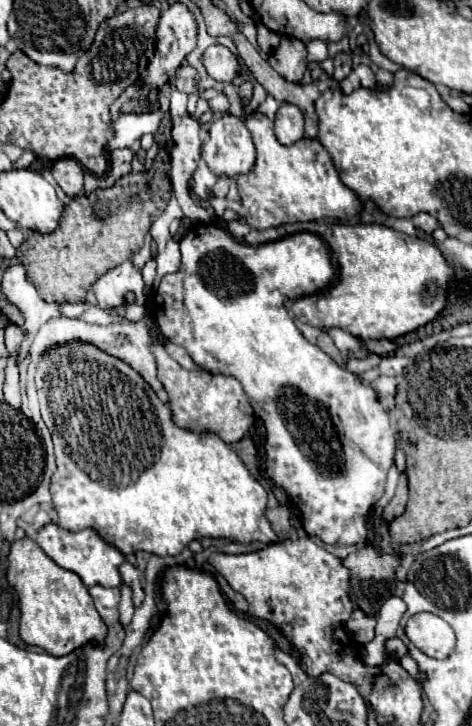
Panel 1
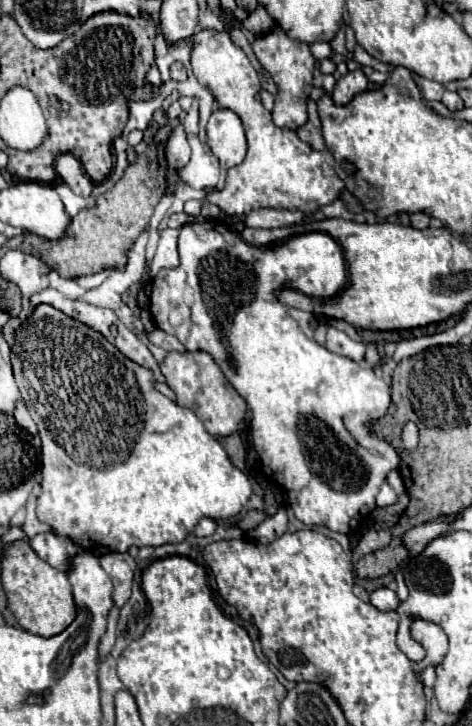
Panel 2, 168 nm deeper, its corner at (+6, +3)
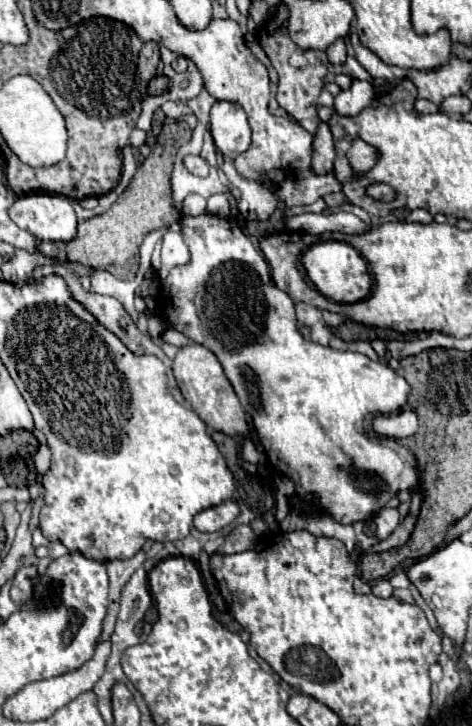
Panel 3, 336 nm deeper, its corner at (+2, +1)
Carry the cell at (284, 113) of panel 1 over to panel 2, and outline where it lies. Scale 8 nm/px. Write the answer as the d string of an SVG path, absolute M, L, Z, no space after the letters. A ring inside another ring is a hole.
M274 28L268 36L258 36L252 44L256 58L268 71L274 82L278 84L278 94L272 110L272 120L278 128L298 130L306 122L306 98L313 88L314 58L306 42L298 42L286 36L282 28Z

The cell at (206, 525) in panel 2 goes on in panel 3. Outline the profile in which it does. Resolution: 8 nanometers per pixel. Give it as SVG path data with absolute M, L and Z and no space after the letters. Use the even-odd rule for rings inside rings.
M226 500L218 506L210 506L202 512L198 512L194 516L194 526L200 532L216 532L216 530L228 526L230 522L234 522L238 514L240 514L238 502L236 500Z

